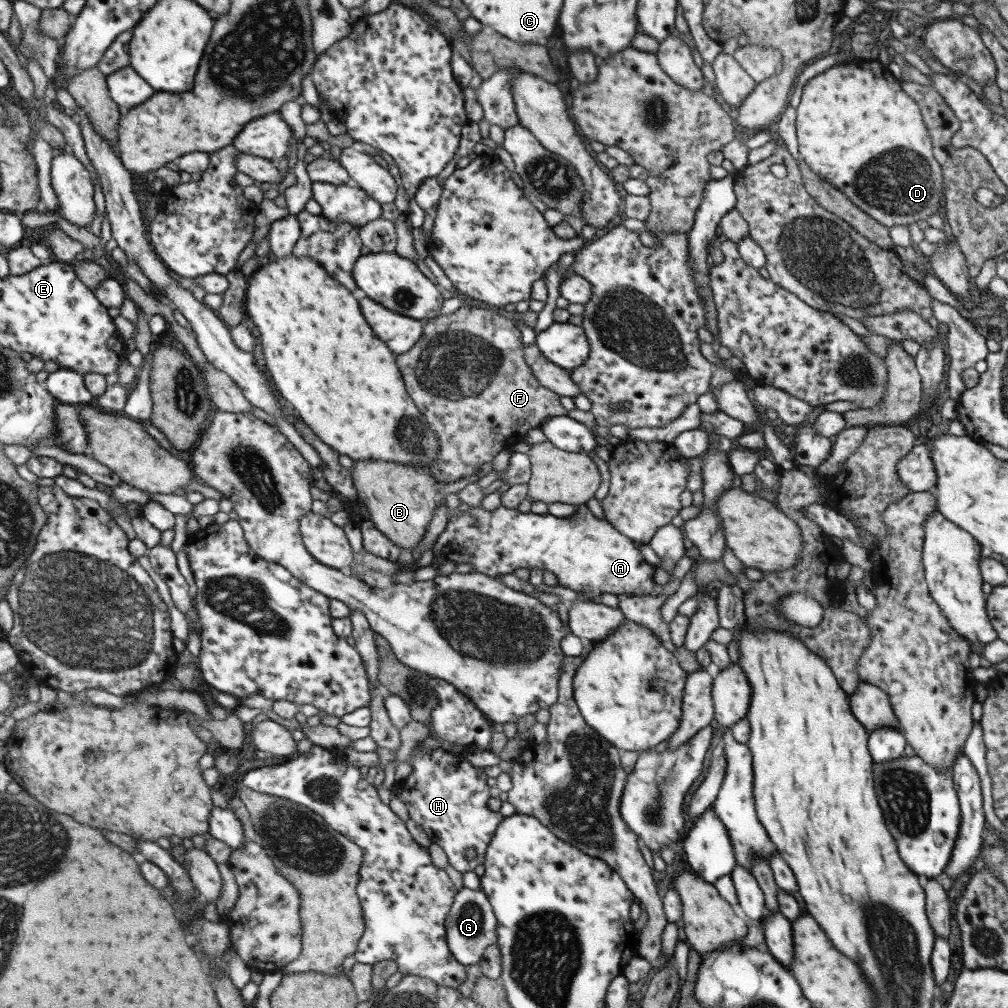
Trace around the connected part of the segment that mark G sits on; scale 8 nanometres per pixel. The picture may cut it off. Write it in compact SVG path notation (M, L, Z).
M461 887L454 894L450 909L444 918L446 945L453 958L465 968L477 963L483 950L496 943L496 926L497 919L483 891Z

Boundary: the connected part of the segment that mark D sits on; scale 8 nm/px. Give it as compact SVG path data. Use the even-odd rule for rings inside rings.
M854 59L841 64L813 76L801 88L801 101L795 109L800 159L821 180L841 191L859 210L887 228L938 214L944 191L942 171L932 156L931 140L917 104L907 98L900 81L878 60ZM863 166L873 166L873 172Z

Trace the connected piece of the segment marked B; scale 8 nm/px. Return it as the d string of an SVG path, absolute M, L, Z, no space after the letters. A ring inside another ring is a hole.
M353 460L350 469L353 486L357 496L366 508L373 526L384 534L395 546L411 552L424 536L433 511L447 494L458 492L467 484L477 482L491 471L491 462L479 466L478 473L473 472L452 483L438 483L427 471L414 464L387 462L386 460Z

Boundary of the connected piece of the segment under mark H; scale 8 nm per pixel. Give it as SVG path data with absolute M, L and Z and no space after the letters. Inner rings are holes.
M419 742L412 749L409 762L411 762L413 771L397 784L396 797L405 804L408 818L419 824L431 842L437 844L447 855L449 866L452 866L457 872L473 871L477 864L483 864L485 849L502 819L499 811L493 812L487 808L486 802L489 798L489 786L485 784L487 777L482 773L480 767L471 766L466 759L461 760L441 748L431 751L431 753L415 753L415 749L421 744L422 742ZM465 850L473 850L475 858L467 860Z

